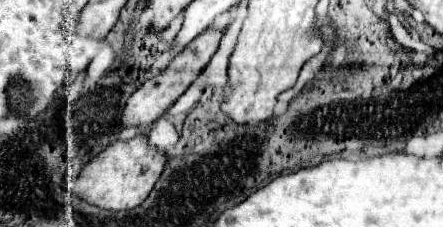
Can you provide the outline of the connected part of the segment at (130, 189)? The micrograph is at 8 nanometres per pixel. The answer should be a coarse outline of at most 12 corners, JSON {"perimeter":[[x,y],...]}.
{"perimeter":[[143,135],[117,141],[67,181],[101,209],[147,199],[165,155]]}

